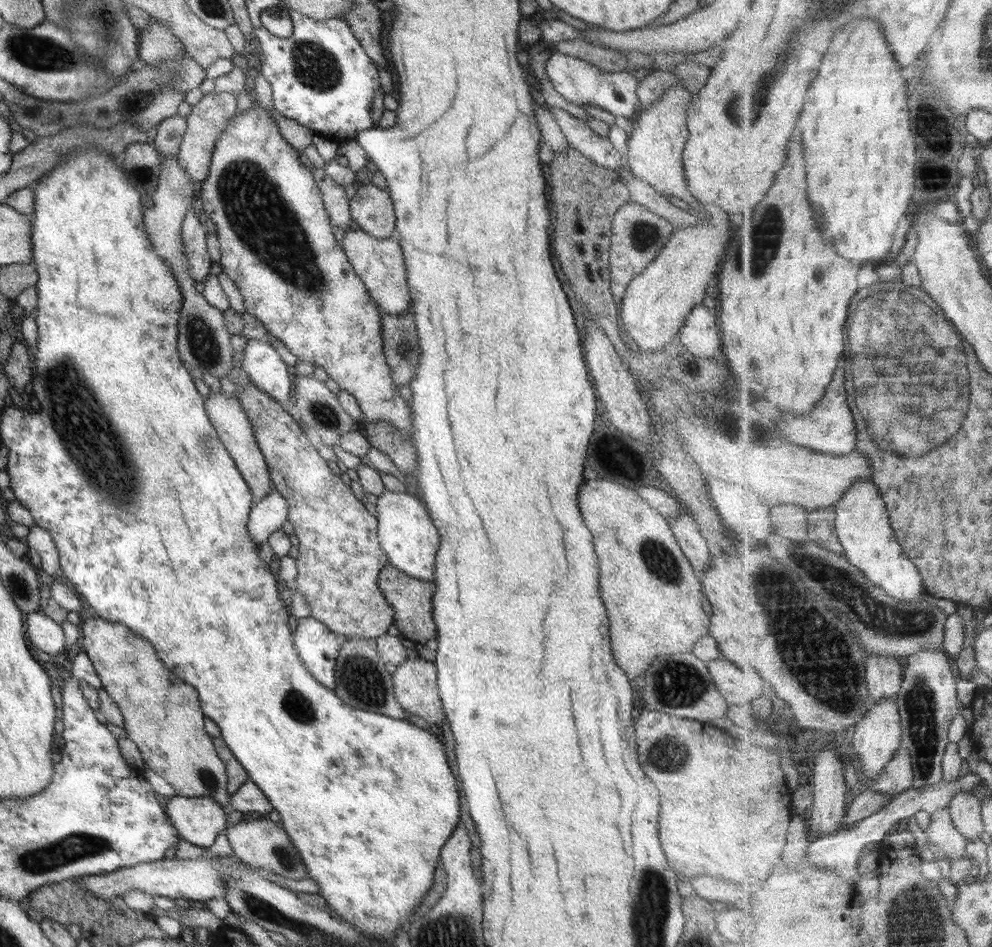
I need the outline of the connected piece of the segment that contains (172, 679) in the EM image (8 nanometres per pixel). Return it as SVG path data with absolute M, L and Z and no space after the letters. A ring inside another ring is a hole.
M88 618L84 622L79 622L79 630L81 630L81 650L88 656L92 667L95 669L96 675L98 676L101 688L105 693L113 700L113 703L119 708L120 714L123 720L123 729L127 735L127 739L135 744L140 752L141 759L146 766L146 769L155 772L157 776L167 781L175 791L175 795L182 797L209 797L212 798L217 804L220 804L223 808L228 810L228 798L229 794L226 791L226 772L223 762L217 757L216 750L209 737L204 730L205 717L201 713L199 708L199 699L197 699L196 690L188 684L185 684L181 679L178 679L164 664L157 658L155 649L149 642L145 641L143 637L135 634L127 626L118 622L109 622L98 618Z

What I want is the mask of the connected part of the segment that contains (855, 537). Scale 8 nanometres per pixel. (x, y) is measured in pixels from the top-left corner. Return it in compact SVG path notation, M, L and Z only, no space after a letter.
M859 479L843 493L841 502L831 508L836 512L836 531L845 549L845 557L858 566L869 580L880 586L897 600L923 598L923 578L919 568L907 558L889 522L883 496L873 481Z

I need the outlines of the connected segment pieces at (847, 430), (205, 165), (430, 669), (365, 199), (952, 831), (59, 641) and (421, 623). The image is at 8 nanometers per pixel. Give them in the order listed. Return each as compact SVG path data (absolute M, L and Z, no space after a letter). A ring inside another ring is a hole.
M843 364L836 370L834 380L827 387L824 397L806 415L783 414L779 418L778 429L782 430L783 438L795 442L799 446L807 446L818 452L833 454L834 456L848 455L857 449L858 427L847 402L845 368Z
M225 92L207 93L193 106L190 115L186 118L186 131L183 133L177 150L177 159L191 181L201 182L207 178L215 141L219 138L224 126L227 126L237 113L235 96Z
M405 660L395 666L392 691L396 702L409 714L437 724L444 718L438 698L436 668L425 660Z
M368 183L367 185L357 186L357 194L353 200L349 200L350 219L353 220L359 230L368 236L378 239L394 238L395 216L392 200L387 190L379 189Z
M947 807L931 815L927 829L927 841L934 850L945 852L951 861L964 858L968 840L957 830Z
M41 610L27 613L24 629L28 642L35 646L43 656L65 652L65 638L61 627L47 618Z
M387 563L378 574L378 587L385 600L393 609L392 624L397 627L399 637L405 644L423 644L436 638L436 626L432 619L432 594L435 590L432 581L420 581L408 577Z

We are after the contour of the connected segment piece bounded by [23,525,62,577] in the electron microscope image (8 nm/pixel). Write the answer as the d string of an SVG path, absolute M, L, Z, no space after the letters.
M35 525L29 527L27 535L23 538L23 542L28 548L37 552L41 568L45 571L45 574L49 574L52 577L61 576L62 572L58 563L58 554L46 530Z

